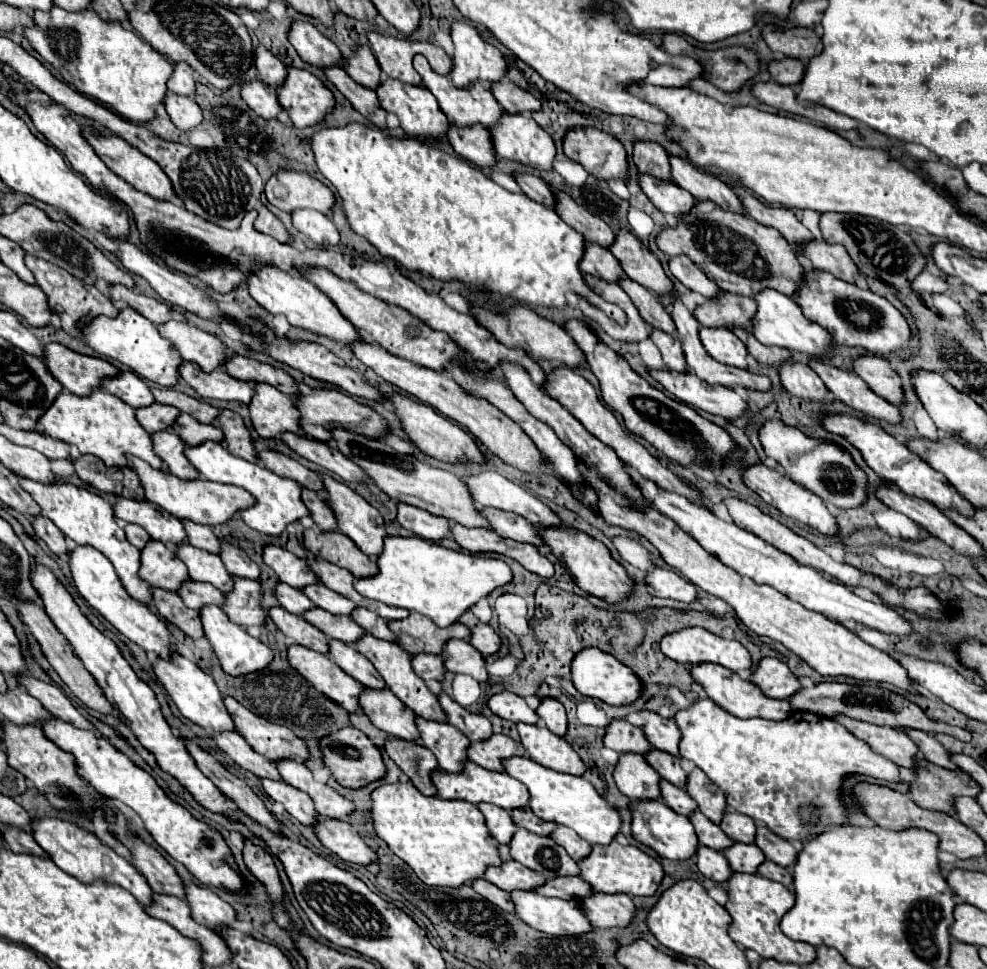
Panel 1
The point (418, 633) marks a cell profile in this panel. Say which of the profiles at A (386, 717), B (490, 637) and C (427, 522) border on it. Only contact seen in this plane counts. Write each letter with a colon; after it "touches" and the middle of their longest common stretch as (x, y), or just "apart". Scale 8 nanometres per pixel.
A: apart
B: touches (467, 627)
C: apart

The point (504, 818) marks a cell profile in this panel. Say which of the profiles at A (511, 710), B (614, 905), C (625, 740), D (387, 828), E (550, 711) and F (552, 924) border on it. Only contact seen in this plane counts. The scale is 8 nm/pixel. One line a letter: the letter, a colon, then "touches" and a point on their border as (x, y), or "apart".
A: apart
B: apart
C: apart
D: touches (487, 825)
E: apart
F: apart

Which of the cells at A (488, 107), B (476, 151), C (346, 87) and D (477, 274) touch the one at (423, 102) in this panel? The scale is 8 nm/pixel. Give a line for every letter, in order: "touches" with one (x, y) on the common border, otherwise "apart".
A: touches (437, 101)
B: touches (446, 129)
C: touches (379, 102)
D: touches (413, 136)

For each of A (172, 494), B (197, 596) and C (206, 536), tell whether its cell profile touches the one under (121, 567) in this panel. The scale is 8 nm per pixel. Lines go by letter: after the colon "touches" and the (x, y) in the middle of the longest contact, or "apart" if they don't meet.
A: apart
B: apart
C: apart

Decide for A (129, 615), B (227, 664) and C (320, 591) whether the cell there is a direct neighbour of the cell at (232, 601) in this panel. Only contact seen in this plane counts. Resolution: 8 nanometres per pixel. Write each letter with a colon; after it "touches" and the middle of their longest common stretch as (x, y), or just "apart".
A: apart
B: touches (230, 619)
C: apart

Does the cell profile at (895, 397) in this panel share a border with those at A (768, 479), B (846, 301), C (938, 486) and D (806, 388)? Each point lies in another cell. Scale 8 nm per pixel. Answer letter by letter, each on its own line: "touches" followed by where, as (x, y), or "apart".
A: apart
B: touches (875, 354)
C: apart
D: apart

